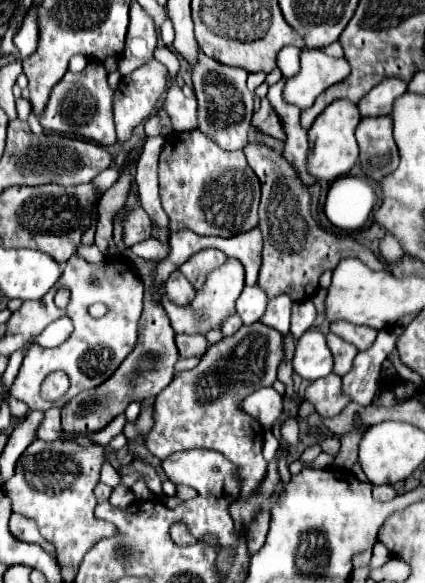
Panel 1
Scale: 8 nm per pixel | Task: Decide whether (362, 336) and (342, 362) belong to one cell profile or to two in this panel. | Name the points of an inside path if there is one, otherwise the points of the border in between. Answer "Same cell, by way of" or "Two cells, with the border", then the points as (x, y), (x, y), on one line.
Two cells, with the border (331, 332), (335, 333), (338, 337), (341, 337), (344, 341), (347, 341), (348, 343), (352, 343), (352, 345), (355, 345), (358, 348), (359, 352)

